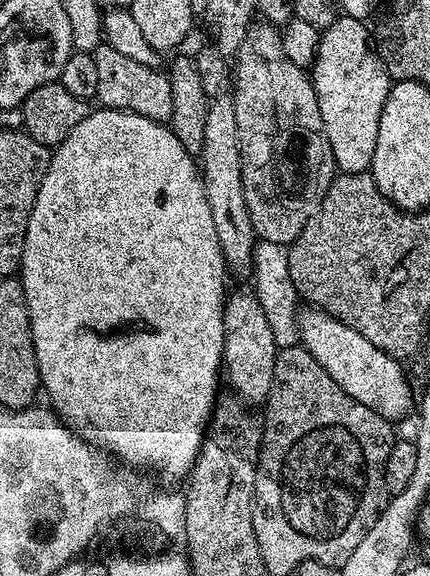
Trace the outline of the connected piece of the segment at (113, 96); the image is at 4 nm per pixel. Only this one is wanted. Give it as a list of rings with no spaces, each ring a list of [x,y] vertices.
[[[105,42],[99,44],[92,55],[96,62],[96,100],[101,107],[140,114],[157,124],[169,125],[172,118],[172,86],[165,71],[144,66]]]

